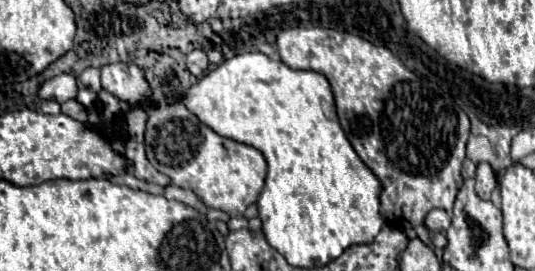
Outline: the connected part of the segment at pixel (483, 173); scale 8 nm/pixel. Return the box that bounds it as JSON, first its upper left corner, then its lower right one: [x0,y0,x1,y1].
[475,163,497,199]

